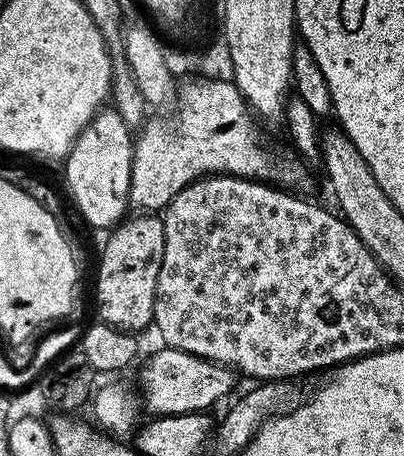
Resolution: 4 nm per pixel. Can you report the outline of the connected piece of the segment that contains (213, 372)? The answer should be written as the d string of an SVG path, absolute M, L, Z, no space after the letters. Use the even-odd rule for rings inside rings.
M162 346L141 367L140 398L145 407L154 416L182 415L183 413L205 413L216 405L220 399L225 399L233 391L235 372L231 367L225 367L215 361L207 361L203 357L195 357L191 353L183 353L174 347Z

